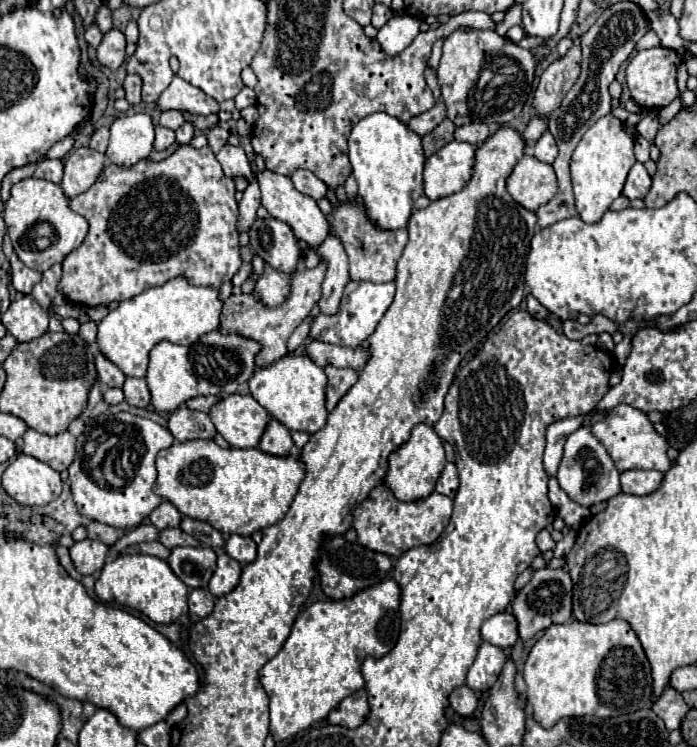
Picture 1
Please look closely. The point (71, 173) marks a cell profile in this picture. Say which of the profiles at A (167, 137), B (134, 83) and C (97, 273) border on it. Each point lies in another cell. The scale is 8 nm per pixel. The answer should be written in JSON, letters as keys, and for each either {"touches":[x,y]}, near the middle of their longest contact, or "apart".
{"A":"apart","B":"apart","C":{"touches":[92,185]}}

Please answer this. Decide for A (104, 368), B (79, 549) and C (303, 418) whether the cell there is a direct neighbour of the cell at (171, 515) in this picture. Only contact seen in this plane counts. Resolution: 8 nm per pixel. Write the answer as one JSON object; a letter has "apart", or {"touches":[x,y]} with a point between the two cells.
{"A":"apart","B":"apart","C":"apart"}

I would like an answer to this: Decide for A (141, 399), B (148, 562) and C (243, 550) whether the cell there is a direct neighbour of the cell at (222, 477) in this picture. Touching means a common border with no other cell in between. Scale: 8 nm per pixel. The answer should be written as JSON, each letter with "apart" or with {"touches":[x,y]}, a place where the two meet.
{"A":"apart","B":"apart","C":{"touches":[238,535]}}

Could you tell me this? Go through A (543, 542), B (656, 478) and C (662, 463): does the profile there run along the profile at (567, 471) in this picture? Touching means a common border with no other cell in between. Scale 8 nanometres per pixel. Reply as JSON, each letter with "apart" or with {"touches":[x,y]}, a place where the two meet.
{"A":"apart","B":{"touches":[620,482]},"C":{"touches":[605,450]}}

